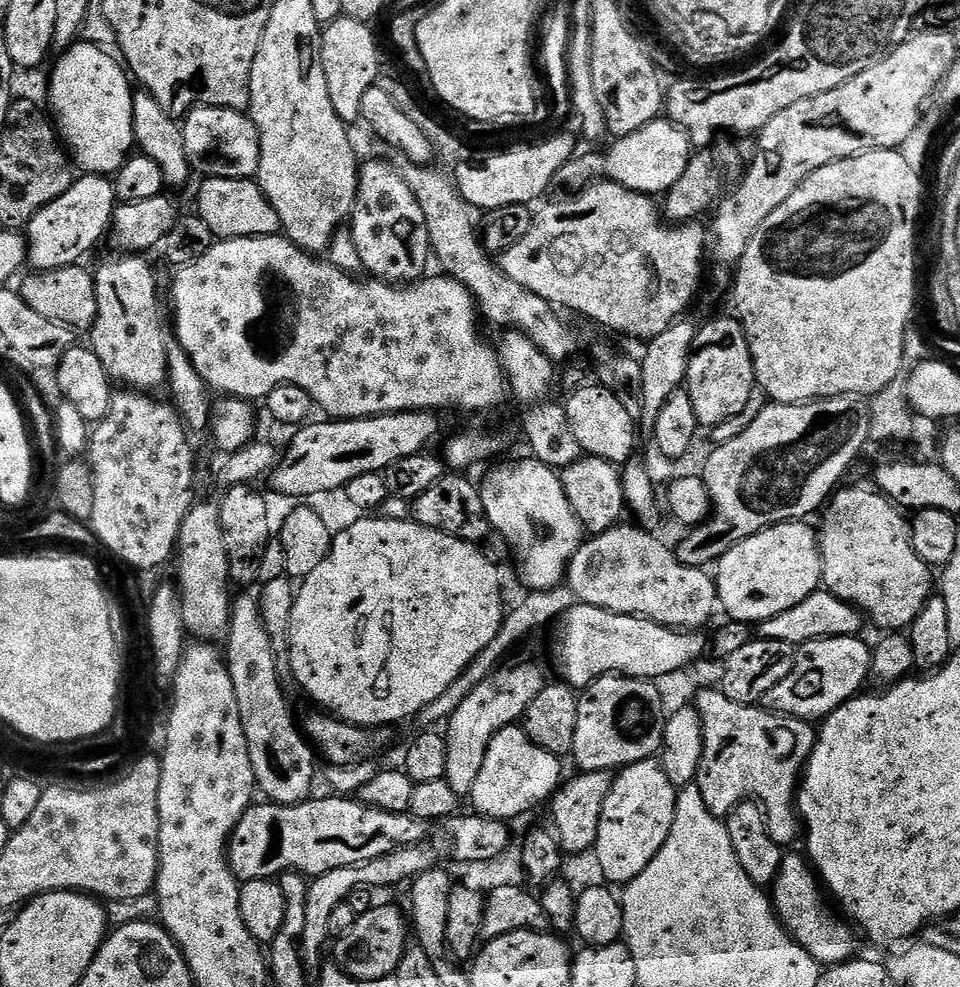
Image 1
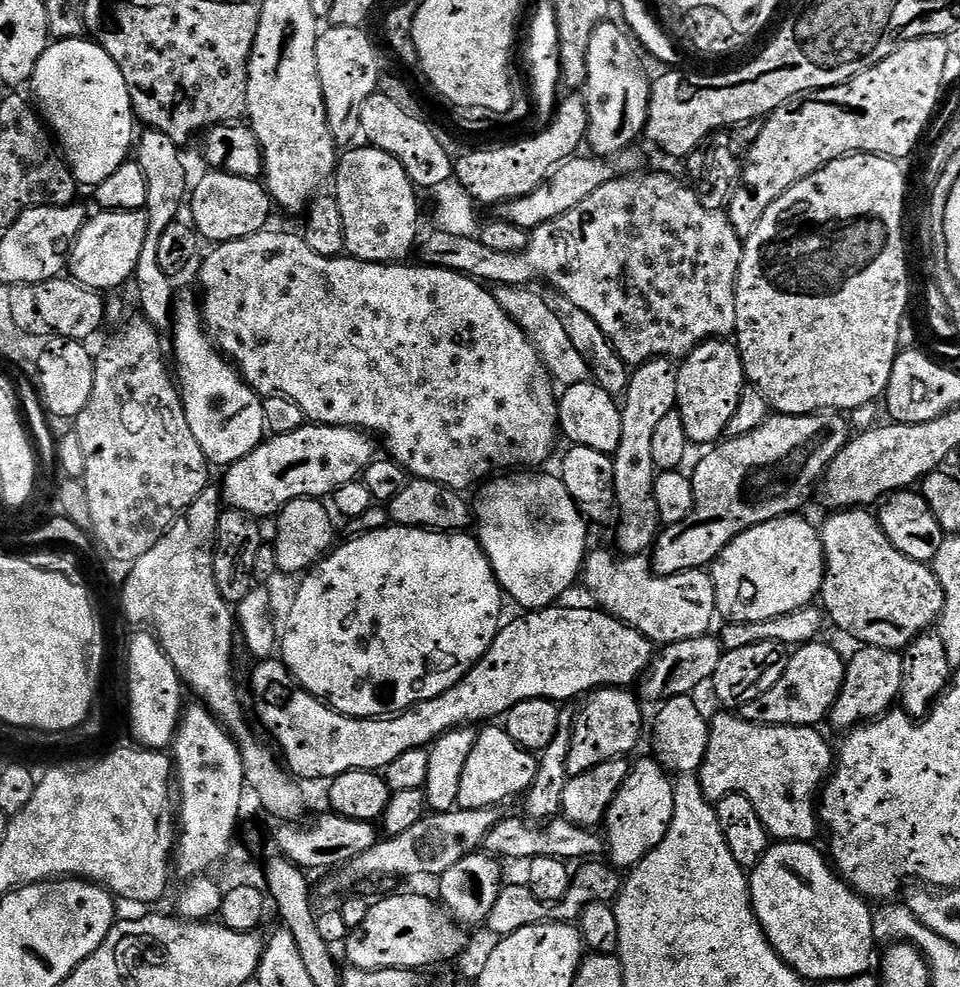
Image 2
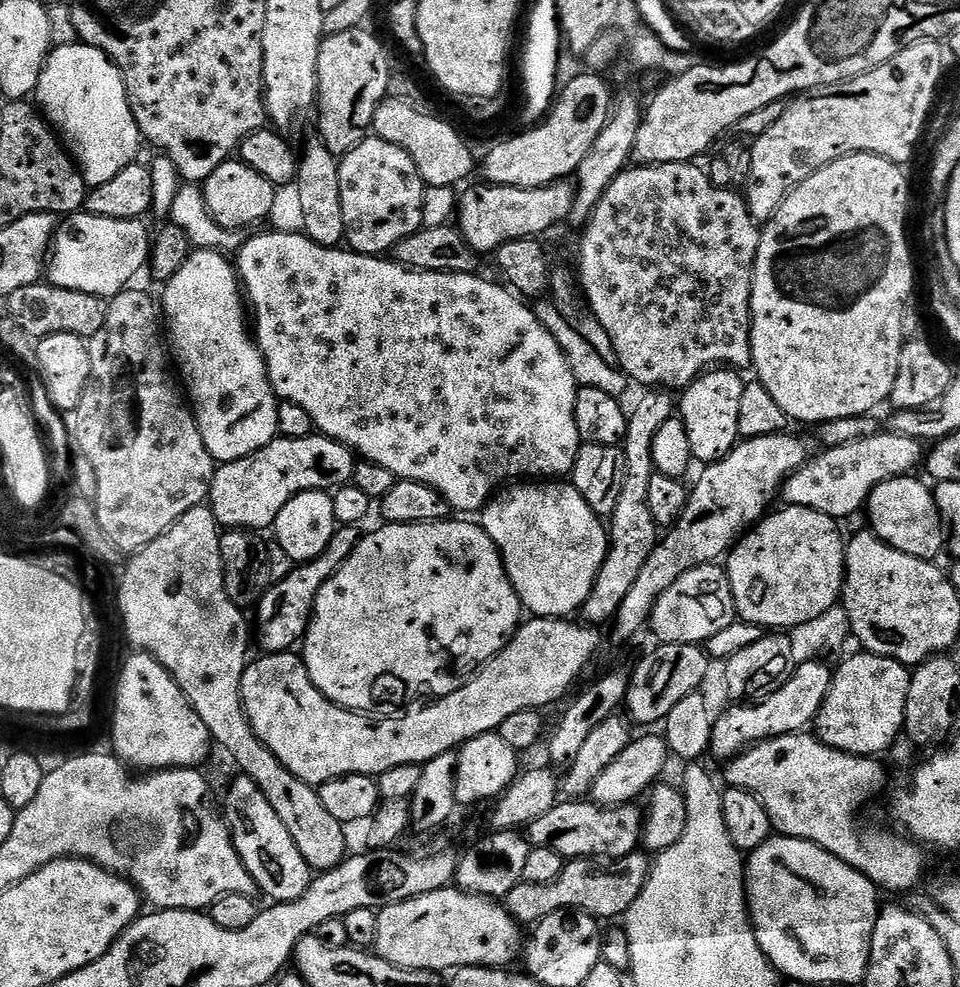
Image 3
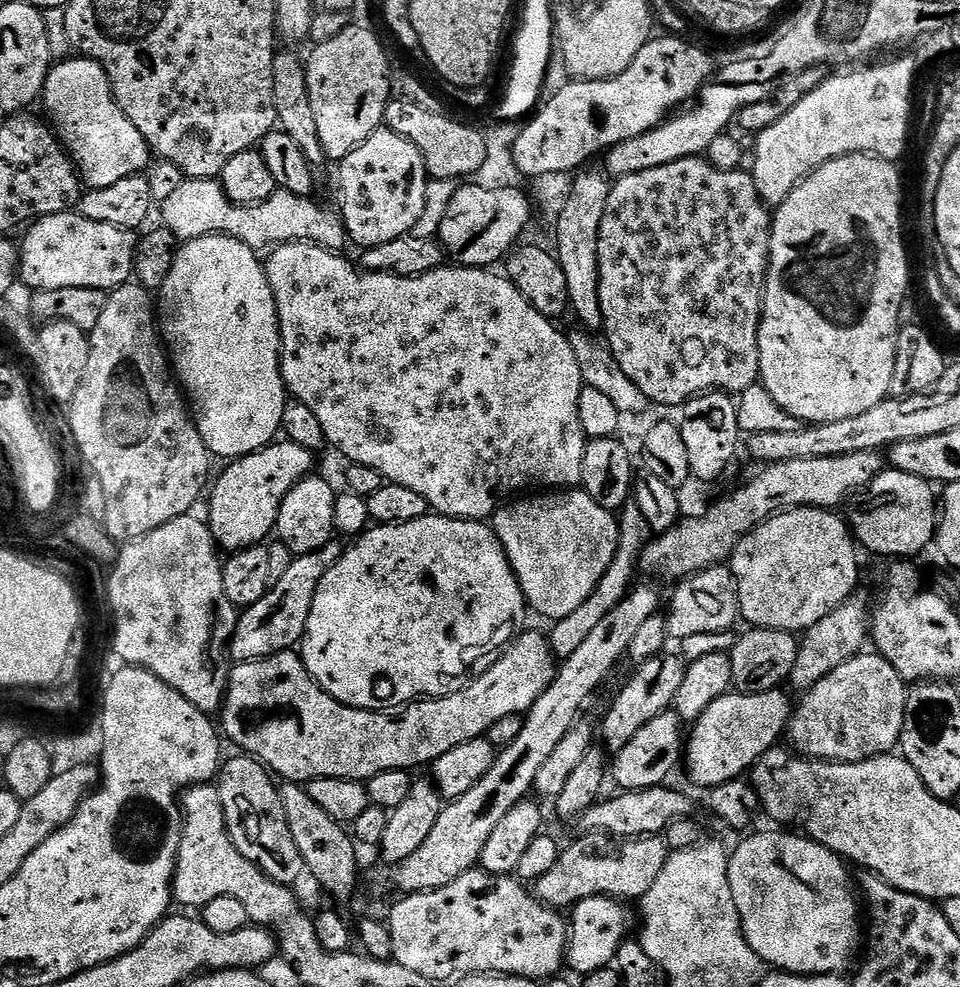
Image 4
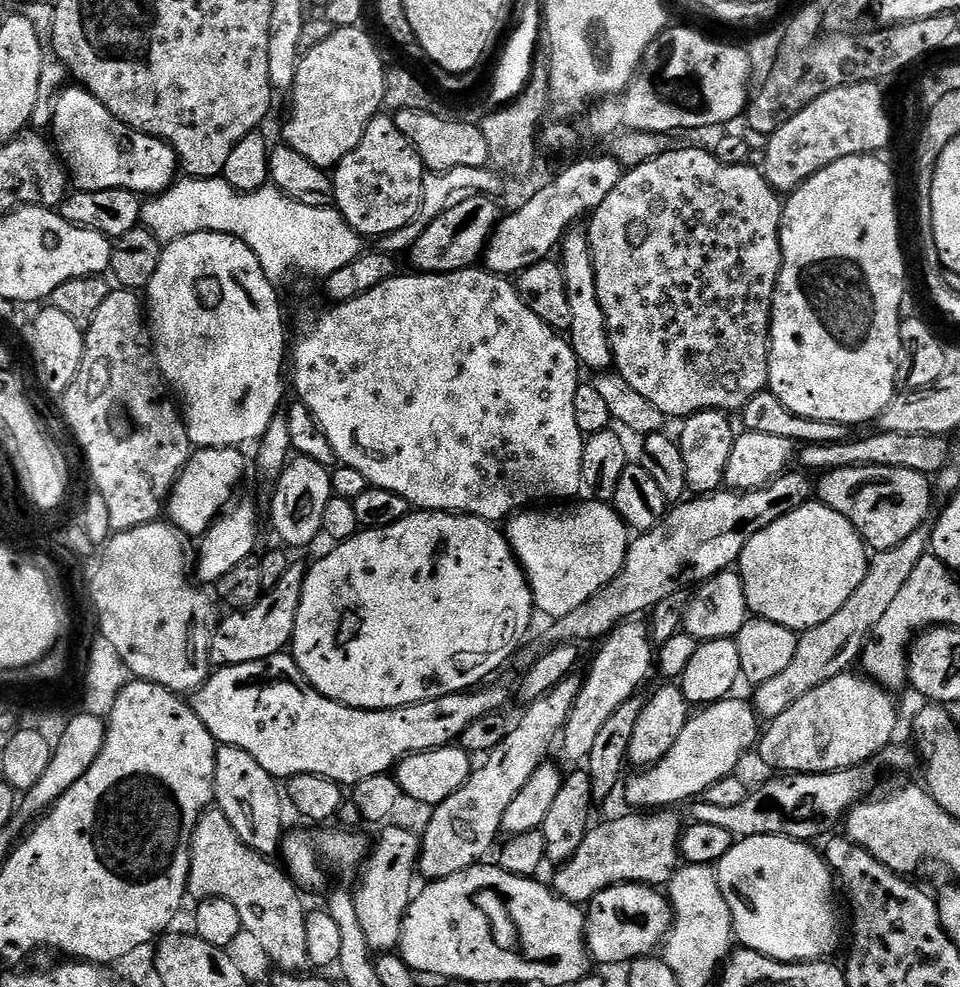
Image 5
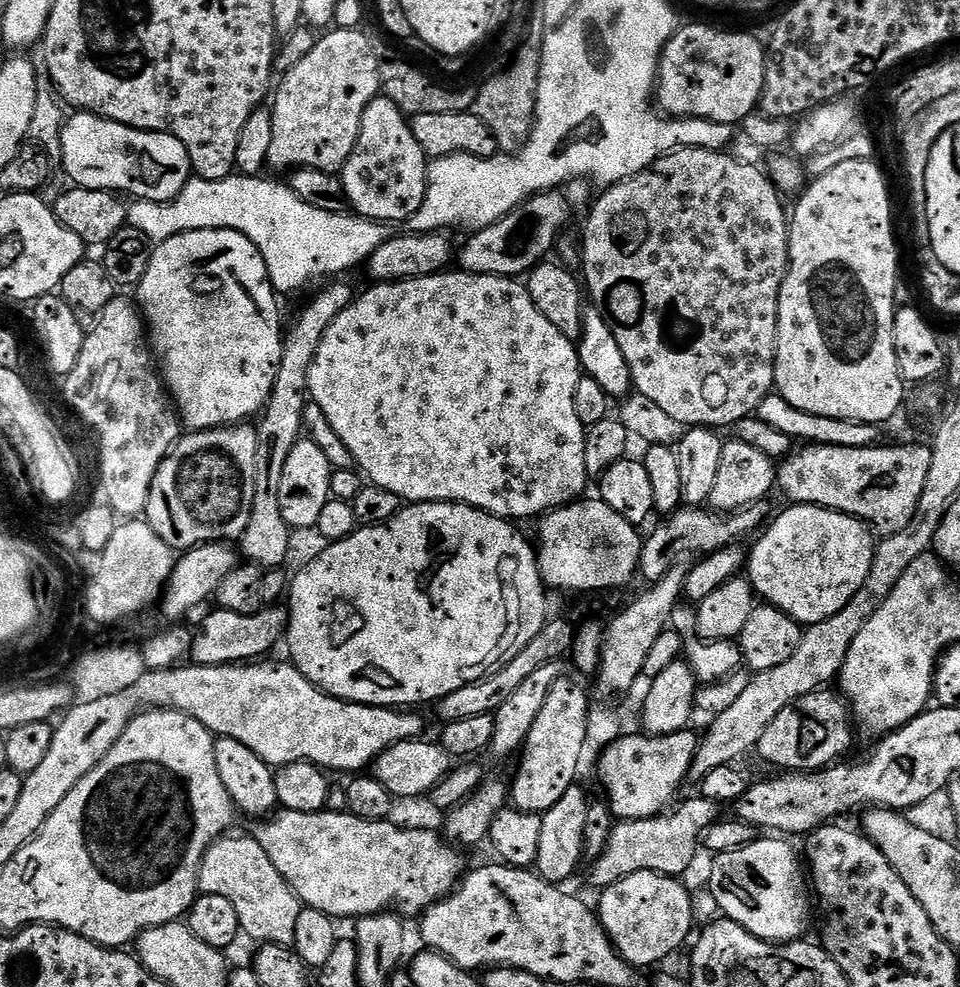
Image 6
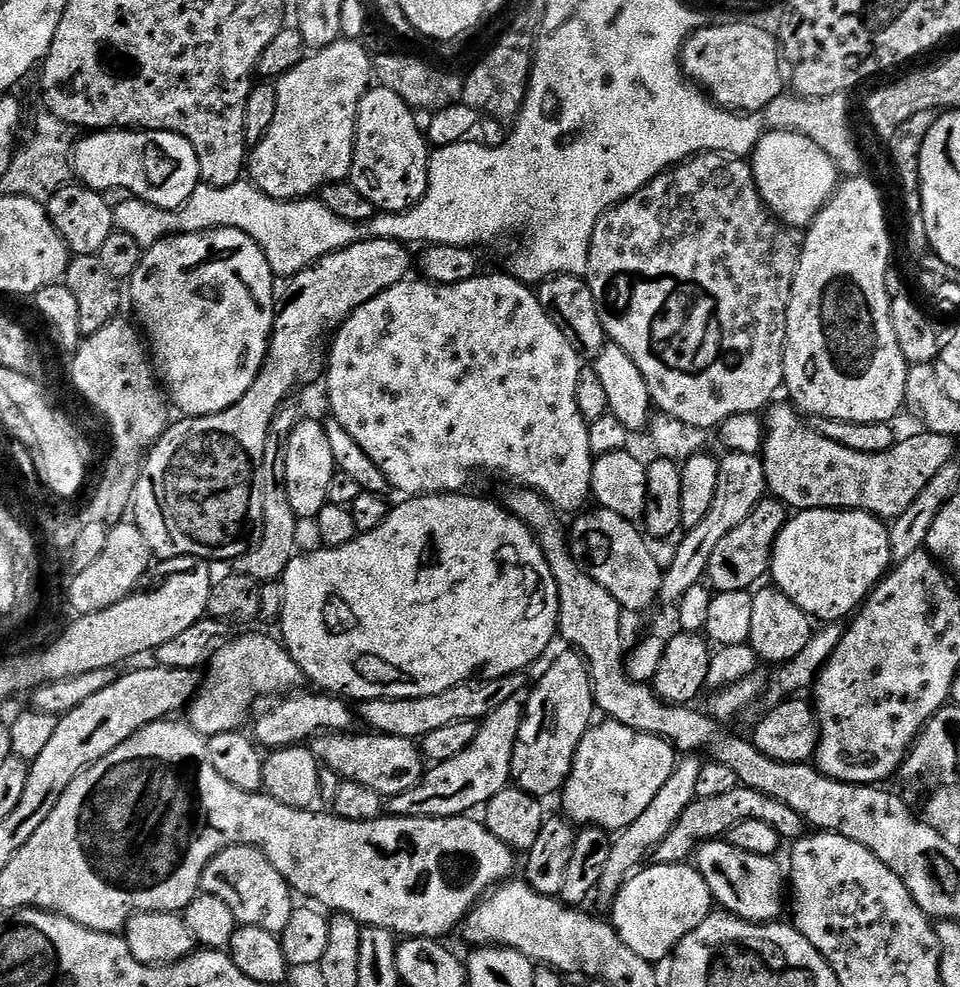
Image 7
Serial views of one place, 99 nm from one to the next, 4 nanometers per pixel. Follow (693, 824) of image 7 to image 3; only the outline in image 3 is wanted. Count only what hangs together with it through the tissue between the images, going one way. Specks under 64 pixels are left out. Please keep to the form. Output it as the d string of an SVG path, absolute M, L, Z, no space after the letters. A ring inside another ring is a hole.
M640 850L622 858L593 856L583 860L570 860L552 884L516 884L506 897L506 907L517 920L528 926L535 926L542 918L565 910L589 912L607 922L615 916L616 919L623 917L630 910L634 898L638 898L638 894L642 894L642 886L646 886L649 871L649 857Z

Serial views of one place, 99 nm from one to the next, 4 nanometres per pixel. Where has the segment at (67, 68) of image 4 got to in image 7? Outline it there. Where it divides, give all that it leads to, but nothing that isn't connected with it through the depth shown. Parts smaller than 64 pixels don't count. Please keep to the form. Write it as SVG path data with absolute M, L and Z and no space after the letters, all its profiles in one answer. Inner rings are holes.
M92 130L87 134L81 135L75 141L75 147L72 150L71 167L74 169L74 176L77 181L85 188L95 188L97 192L112 194L115 188L121 188L124 194L131 194L137 200L144 200L147 204L153 204L159 208L177 209L185 204L190 198L190 194L201 183L200 167L198 166L198 154L194 154L194 146L190 146L190 142L186 142L186 138L182 138L173 132L146 132L143 130Z

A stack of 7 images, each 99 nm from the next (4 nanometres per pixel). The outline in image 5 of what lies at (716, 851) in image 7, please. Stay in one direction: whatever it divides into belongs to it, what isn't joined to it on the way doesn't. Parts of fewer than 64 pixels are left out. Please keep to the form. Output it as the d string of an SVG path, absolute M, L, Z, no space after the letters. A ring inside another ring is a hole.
M755 836L745 840L737 839L731 850L714 866L718 886L722 890L722 898L726 898L726 906L730 906L734 936L743 947L754 950L758 954L768 956L772 960L781 960L784 964L806 964L813 960L824 960L840 944L840 928L836 925L836 908L832 905L832 888L834 892L834 877L819 851L812 849L811 843L802 840L792 840L788 836Z

